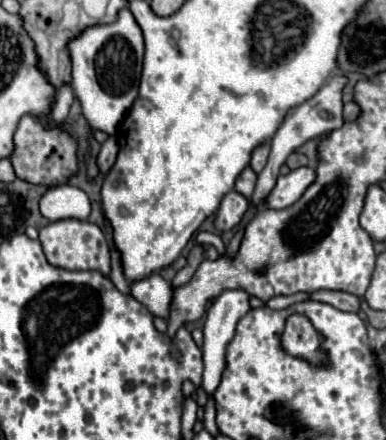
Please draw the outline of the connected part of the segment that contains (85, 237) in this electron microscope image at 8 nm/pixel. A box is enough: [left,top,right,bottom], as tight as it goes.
[39,219,111,277]

